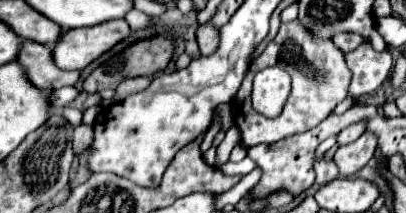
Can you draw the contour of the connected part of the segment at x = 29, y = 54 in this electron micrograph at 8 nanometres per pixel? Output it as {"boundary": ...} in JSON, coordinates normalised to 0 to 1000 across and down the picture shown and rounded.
{"boundary":[[[62,192],[42,286],[62,315],[62,333],[71,333],[71,371],[81,371],[81,390],[101,418],[135,427],[160,399],[185,399],[200,362],[195,333],[145,324],[131,286],[131,230],[106,202]]]}

